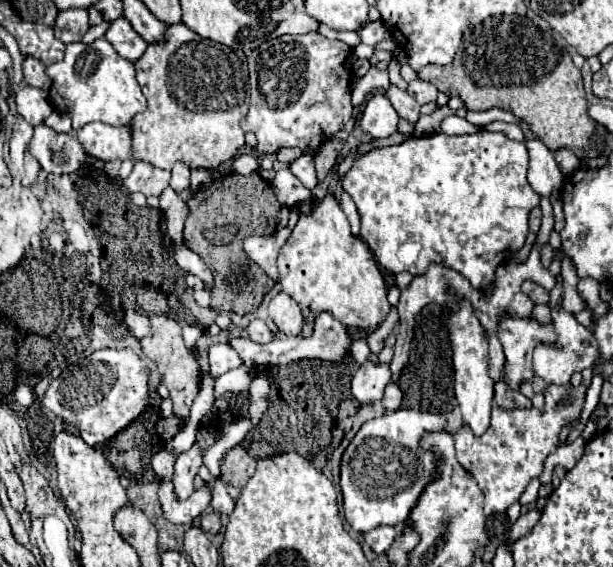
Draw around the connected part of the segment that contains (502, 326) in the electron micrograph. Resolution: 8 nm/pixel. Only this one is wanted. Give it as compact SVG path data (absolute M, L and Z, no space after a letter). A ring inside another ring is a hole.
M503 317L499 323L499 339L505 351L503 375L511 389L519 389L523 379L533 379L531 353L539 343L553 343L553 325L541 325L535 319L513 319Z

